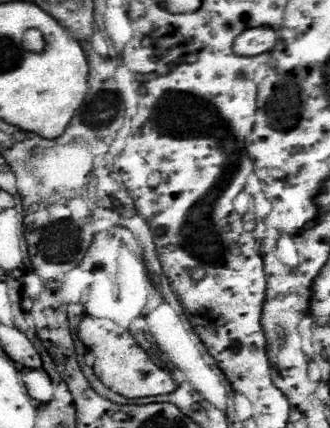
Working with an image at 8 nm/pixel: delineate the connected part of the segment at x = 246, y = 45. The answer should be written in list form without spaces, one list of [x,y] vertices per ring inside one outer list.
[[[258,30],[256,38],[248,38],[248,42],[236,42],[234,52],[238,56],[256,56],[262,52],[268,52],[276,42],[274,30]]]

